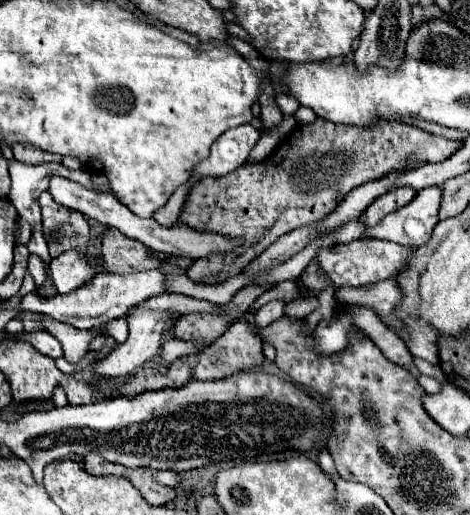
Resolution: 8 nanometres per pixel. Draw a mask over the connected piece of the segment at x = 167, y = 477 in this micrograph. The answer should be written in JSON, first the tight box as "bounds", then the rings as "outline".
{"bounds":[154,470,180,488],"outline":[[[171,470],[154,471],[154,479],[156,479],[156,481],[160,484],[170,486],[172,488],[178,486],[180,483],[177,472]]]}

